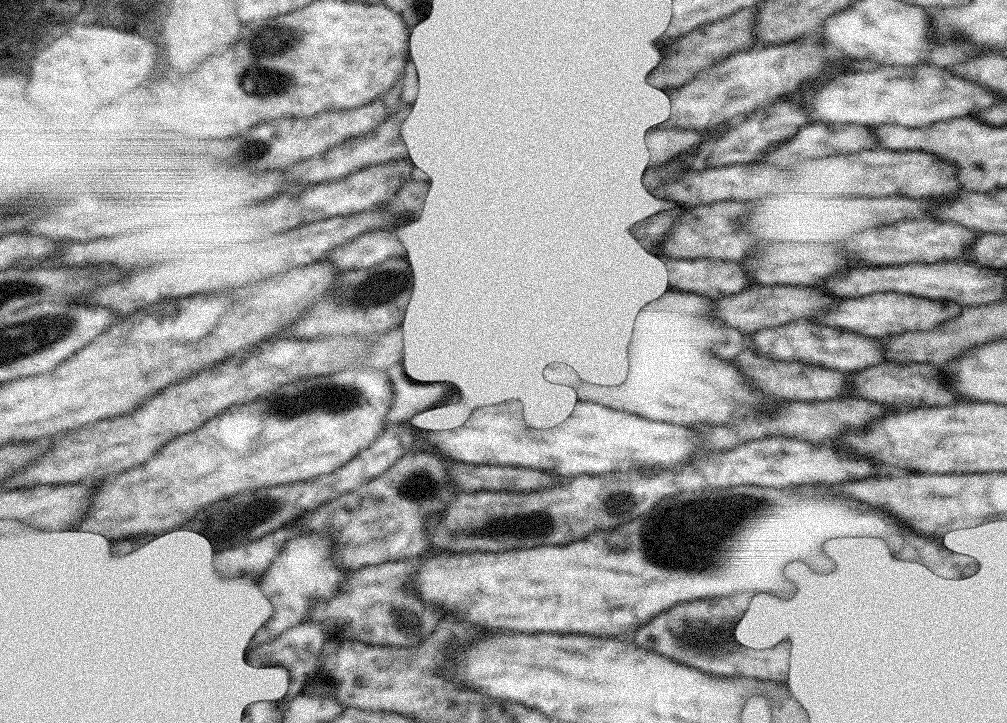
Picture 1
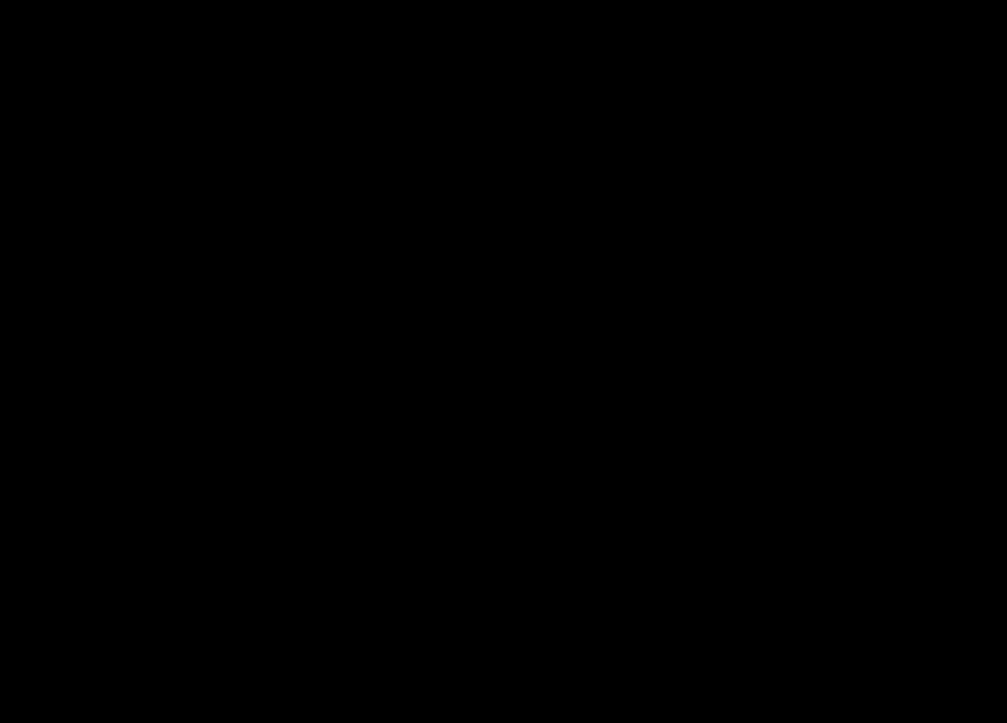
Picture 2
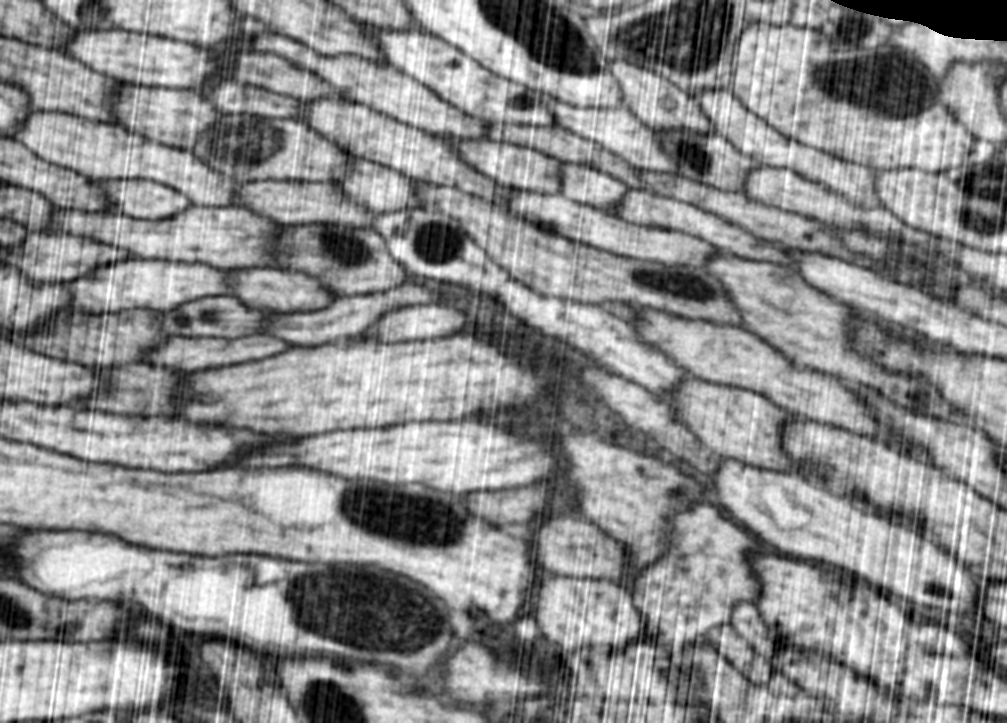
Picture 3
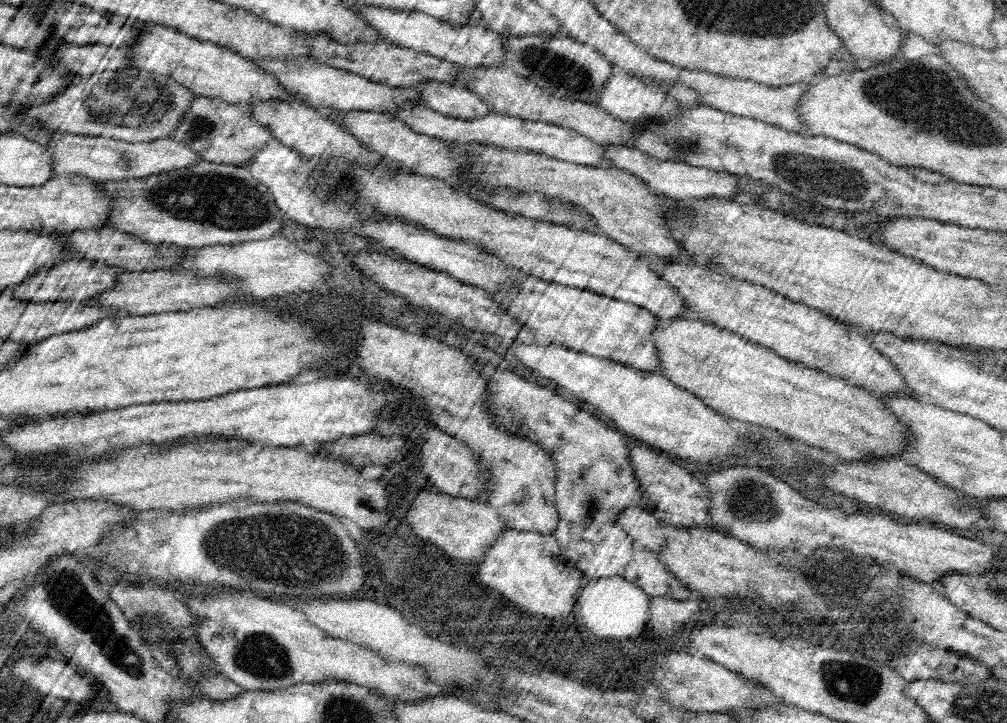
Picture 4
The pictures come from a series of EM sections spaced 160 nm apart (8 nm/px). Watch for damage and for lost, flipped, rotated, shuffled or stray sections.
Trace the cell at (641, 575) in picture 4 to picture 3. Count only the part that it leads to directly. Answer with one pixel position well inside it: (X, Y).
(754, 668)

